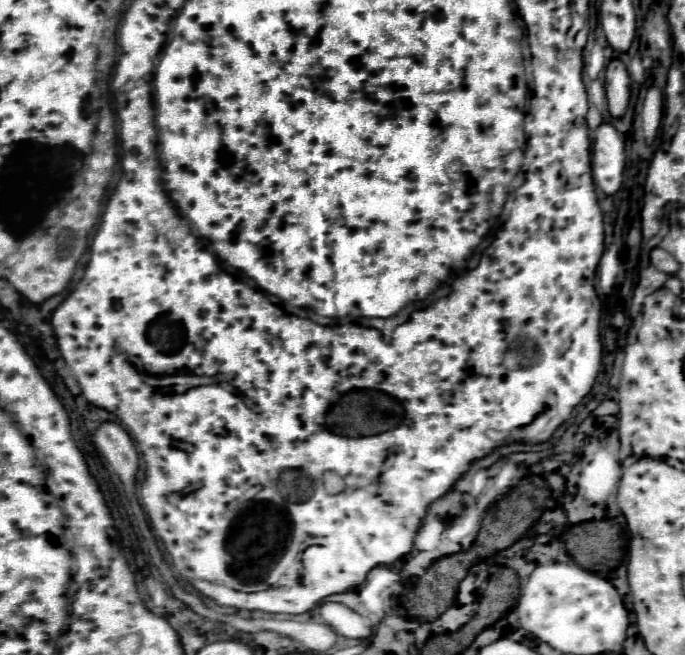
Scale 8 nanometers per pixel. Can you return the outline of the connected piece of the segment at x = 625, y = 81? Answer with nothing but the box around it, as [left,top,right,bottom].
[606,58,630,118]

